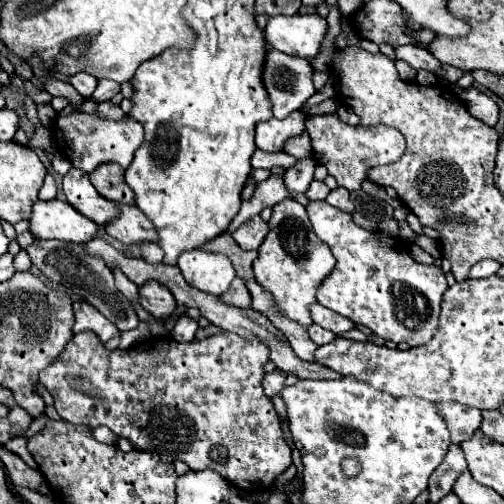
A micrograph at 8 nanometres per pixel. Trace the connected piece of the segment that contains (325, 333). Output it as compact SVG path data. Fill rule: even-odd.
M312 325L312 327L308 329L308 333L310 333L310 339L312 339L316 345L324 345L324 343L330 343L330 341L336 339L336 335L334 335L332 331L328 331L328 329L320 327L320 325Z

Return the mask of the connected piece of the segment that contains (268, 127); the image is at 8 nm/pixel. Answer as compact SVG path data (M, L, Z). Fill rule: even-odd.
M300 111L290 113L286 119L270 119L256 125L256 147L268 153L282 151L286 139L304 131L304 119Z

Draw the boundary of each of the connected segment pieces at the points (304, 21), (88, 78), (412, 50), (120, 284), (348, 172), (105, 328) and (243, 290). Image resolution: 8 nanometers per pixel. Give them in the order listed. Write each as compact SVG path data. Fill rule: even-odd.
M276 15L264 29L266 43L282 53L312 59L320 51L328 25L320 15Z
M76 73L76 75L72 75L72 77L68 79L68 83L72 83L74 89L76 89L84 99L90 99L92 93L94 93L94 89L96 89L96 85L98 85L98 79L92 77L90 73Z
M400 45L394 49L396 59L402 59L410 63L414 69L426 69L432 73L438 73L440 61L422 45Z
M114 269L114 279L116 279L116 289L128 299L130 305L136 305L138 303L138 287L118 269Z
M336 113L332 115L314 115L306 119L306 129L312 137L312 149L316 163L324 165L328 173L338 181L340 187L348 191L360 189L366 179L366 171L376 165L386 165L396 161L404 153L404 137L398 129L376 125L376 127L350 127L342 123Z
M76 301L74 303L74 333L82 333L82 331L94 331L102 343L110 341L114 335L118 335L120 331L116 329L116 325L112 325L112 321L108 321L104 315L98 313L96 307L92 307L86 301Z
M236 277L228 289L228 293L224 293L222 301L228 301L230 305L236 305L236 307L250 307L250 293L248 293L248 287L244 283L242 277Z

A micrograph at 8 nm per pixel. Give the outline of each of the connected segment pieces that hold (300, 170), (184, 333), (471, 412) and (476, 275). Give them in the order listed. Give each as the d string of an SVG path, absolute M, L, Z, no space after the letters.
M300 159L294 167L290 167L284 175L284 183L286 183L286 189L290 193L298 193L298 195L304 195L314 179L314 159Z
M180 315L180 319L172 329L172 339L178 343L188 343L194 339L196 329L198 329L198 323L194 319L190 319L188 315Z
M440 403L440 413L444 413L448 421L452 443L460 445L464 439L468 441L480 429L482 413L474 407L458 405L458 403Z
M484 259L484 261L478 261L472 271L470 271L470 279L482 279L482 277L492 277L492 275L498 275L500 271L500 263L492 261L492 259Z

